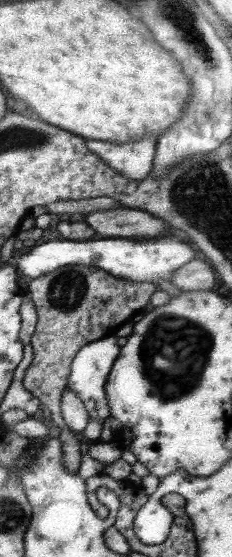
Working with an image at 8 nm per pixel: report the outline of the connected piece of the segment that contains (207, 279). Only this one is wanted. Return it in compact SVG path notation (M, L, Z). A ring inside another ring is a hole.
M192 259L173 271L170 282L183 292L210 291L215 281L213 268L200 259Z

